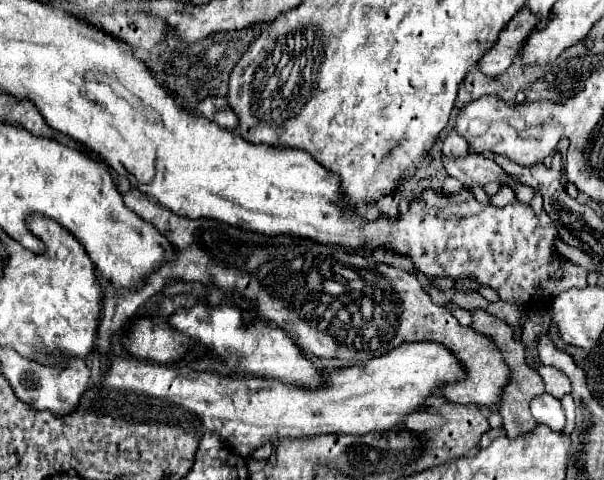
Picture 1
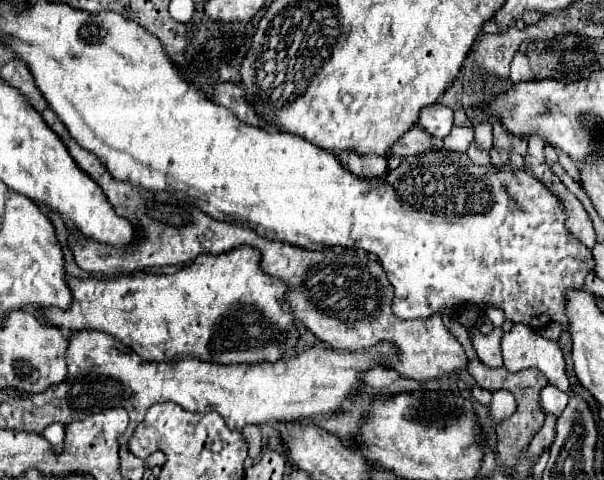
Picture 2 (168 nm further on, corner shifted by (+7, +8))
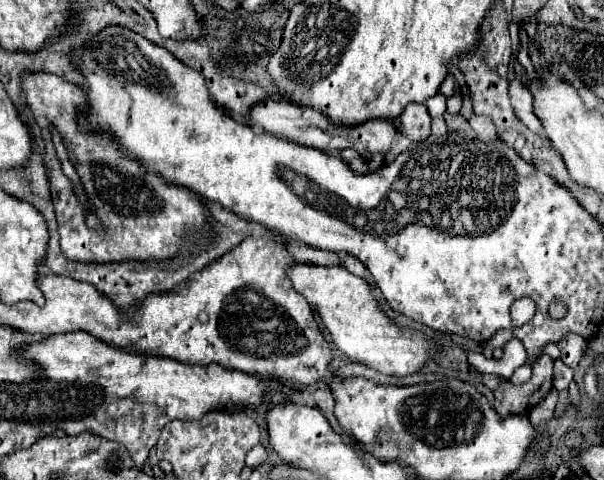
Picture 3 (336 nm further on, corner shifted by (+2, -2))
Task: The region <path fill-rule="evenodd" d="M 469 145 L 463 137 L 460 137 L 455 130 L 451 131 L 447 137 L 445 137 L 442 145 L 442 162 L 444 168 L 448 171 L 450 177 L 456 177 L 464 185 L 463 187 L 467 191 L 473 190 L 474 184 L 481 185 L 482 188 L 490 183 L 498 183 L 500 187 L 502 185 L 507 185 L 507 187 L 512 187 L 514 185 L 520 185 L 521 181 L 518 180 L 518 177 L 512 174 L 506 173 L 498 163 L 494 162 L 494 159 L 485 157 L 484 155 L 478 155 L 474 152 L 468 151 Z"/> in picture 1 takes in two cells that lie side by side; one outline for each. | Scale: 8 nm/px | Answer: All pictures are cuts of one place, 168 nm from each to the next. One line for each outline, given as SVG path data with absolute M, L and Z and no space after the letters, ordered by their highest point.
M453 130L443 141L442 154L449 160L459 160L468 156L468 148L468 142Z
M469 152L467 157L459 160L449 160L442 156L442 162L450 177L456 177L467 191L472 192L474 184L479 184L482 188L490 183L498 183L500 187L512 187L512 183L521 184L518 177L506 173L494 159L474 152Z

